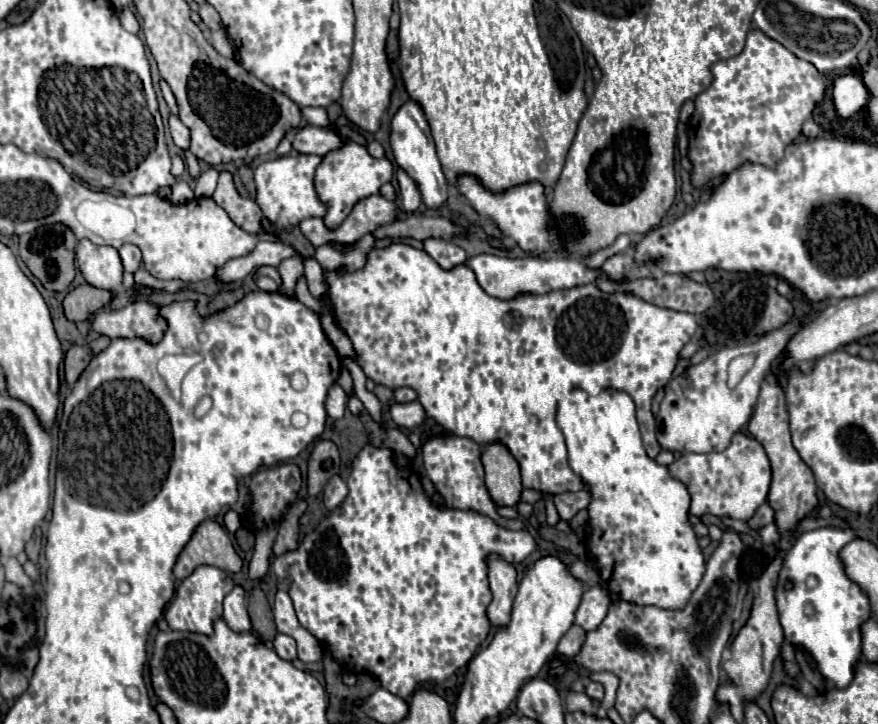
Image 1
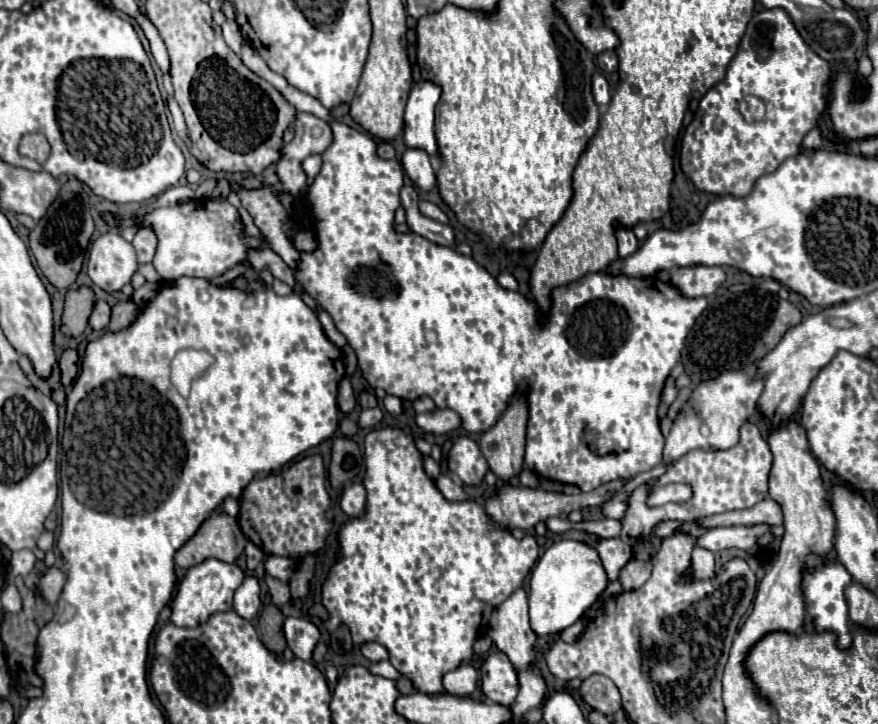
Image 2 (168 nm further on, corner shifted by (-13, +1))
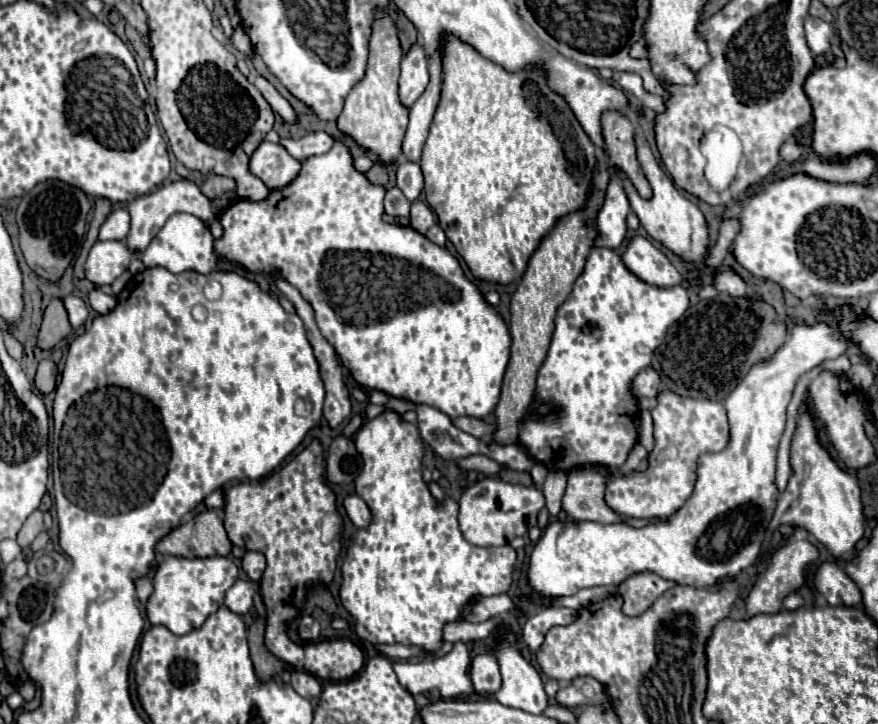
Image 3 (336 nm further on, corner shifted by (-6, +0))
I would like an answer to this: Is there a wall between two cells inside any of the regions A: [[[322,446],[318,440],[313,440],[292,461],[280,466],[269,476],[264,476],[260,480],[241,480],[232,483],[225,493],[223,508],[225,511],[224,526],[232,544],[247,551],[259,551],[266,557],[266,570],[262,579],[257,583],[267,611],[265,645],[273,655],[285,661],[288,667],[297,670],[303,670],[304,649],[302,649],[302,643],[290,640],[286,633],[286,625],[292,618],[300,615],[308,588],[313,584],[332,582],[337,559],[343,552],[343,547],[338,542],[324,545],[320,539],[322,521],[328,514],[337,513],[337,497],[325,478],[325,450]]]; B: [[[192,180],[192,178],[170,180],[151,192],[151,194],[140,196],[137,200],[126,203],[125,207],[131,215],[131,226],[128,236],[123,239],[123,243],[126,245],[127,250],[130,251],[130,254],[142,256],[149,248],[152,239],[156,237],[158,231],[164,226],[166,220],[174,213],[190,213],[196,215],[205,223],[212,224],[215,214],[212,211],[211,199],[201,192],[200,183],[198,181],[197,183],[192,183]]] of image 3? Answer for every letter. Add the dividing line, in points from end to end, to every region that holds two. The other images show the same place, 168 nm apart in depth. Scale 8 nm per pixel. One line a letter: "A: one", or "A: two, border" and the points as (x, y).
A: one
B: one

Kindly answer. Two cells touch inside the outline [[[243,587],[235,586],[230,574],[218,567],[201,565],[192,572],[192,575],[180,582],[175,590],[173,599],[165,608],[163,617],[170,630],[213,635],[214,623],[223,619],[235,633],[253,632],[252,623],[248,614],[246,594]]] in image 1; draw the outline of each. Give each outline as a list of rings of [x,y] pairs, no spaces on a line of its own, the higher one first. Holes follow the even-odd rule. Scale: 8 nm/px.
[[[201,565],[192,572],[192,575],[180,582],[175,590],[173,599],[165,608],[163,617],[166,619],[170,630],[213,635],[214,623],[217,619],[223,619],[223,602],[228,592],[235,587],[230,574],[218,567]]]
[[[235,586],[223,602],[223,621],[235,633],[253,632],[243,587]]]

